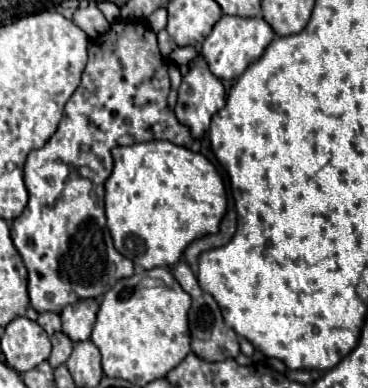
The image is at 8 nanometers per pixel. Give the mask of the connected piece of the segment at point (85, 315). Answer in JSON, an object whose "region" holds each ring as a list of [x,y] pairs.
{"region":[[[79,299],[75,305],[67,305],[61,311],[63,321],[63,333],[73,341],[87,341],[91,335],[91,327],[95,323],[97,315],[97,301],[95,299]]]}

